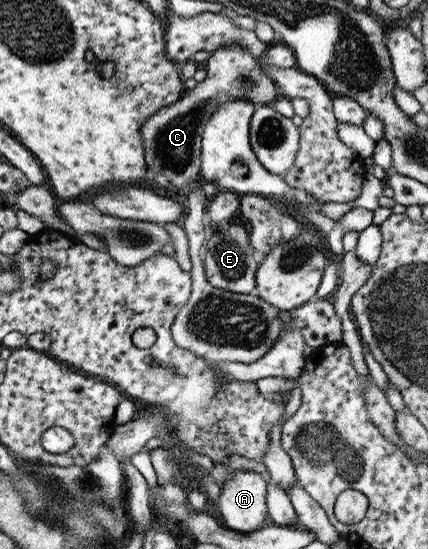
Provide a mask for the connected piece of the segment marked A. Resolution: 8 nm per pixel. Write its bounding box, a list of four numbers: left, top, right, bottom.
[217,470,266,533]

